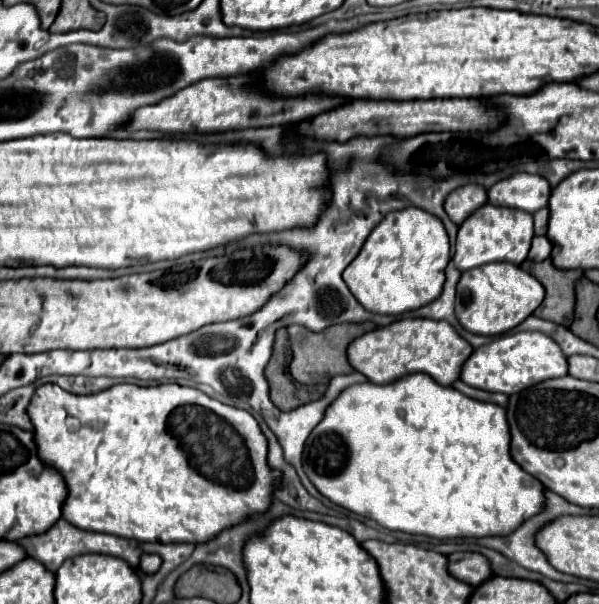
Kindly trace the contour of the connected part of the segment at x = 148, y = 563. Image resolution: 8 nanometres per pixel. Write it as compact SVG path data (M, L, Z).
M144 553L142 559L140 559L138 569L140 569L144 575L154 575L154 573L160 569L160 563L162 563L162 559L160 559L158 555L148 555L148 553Z

